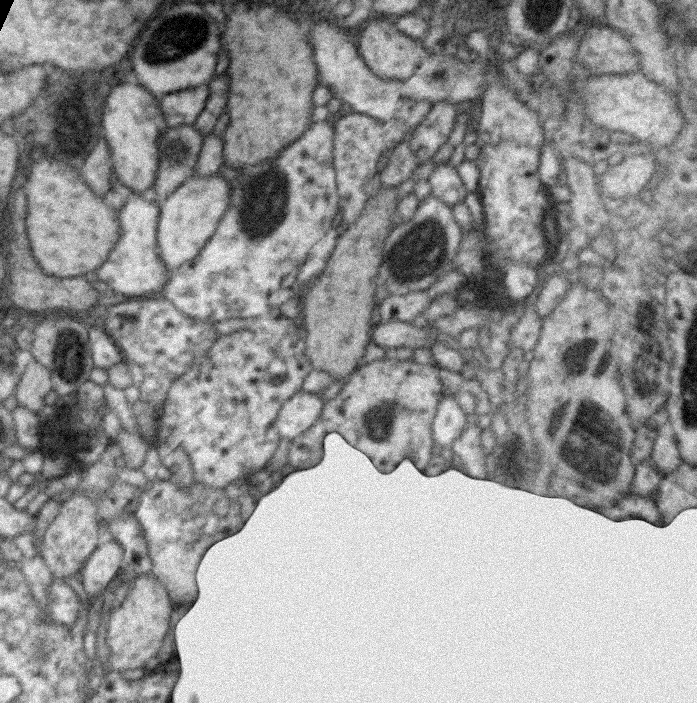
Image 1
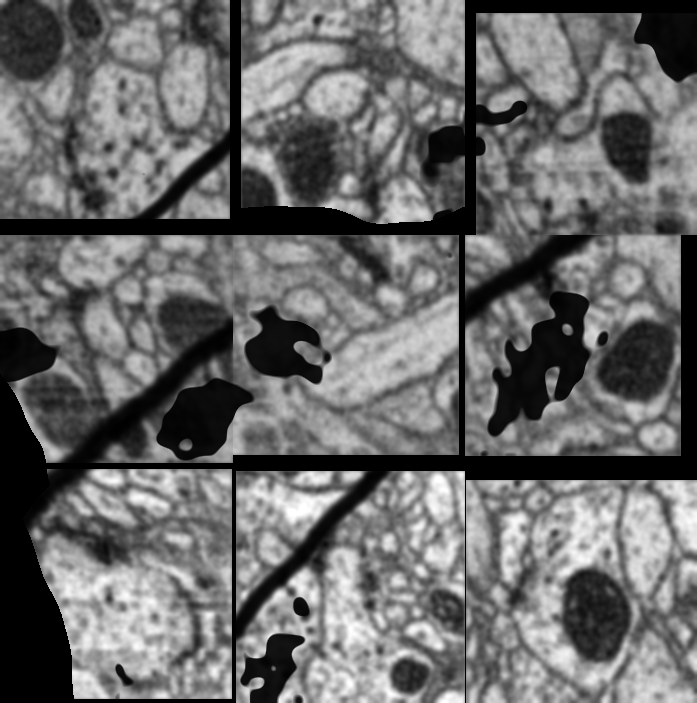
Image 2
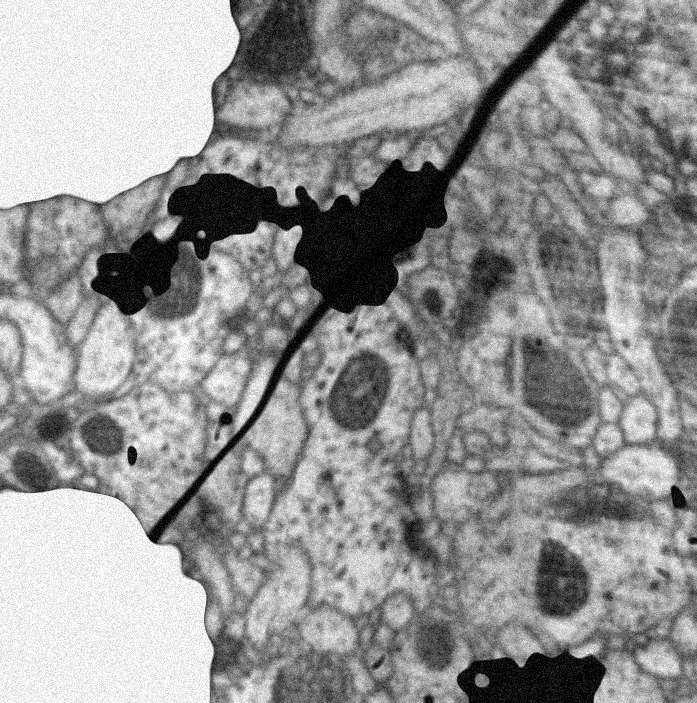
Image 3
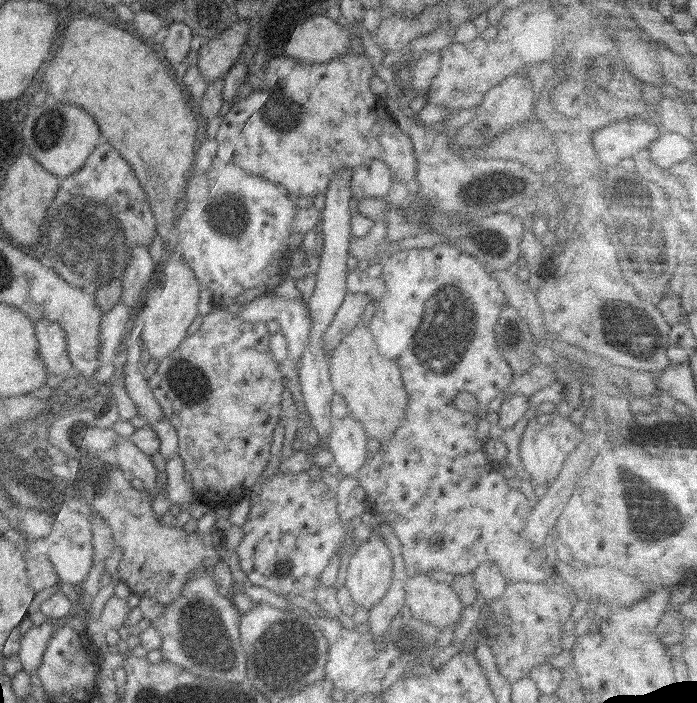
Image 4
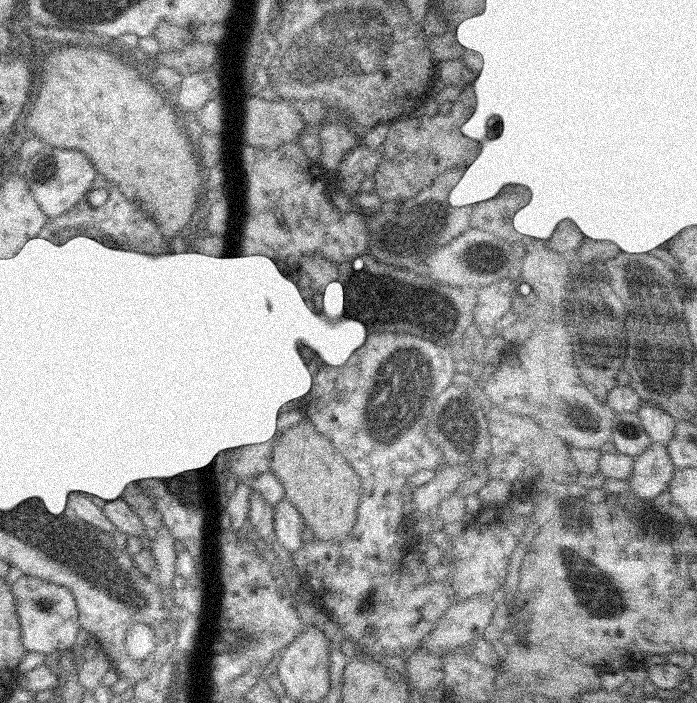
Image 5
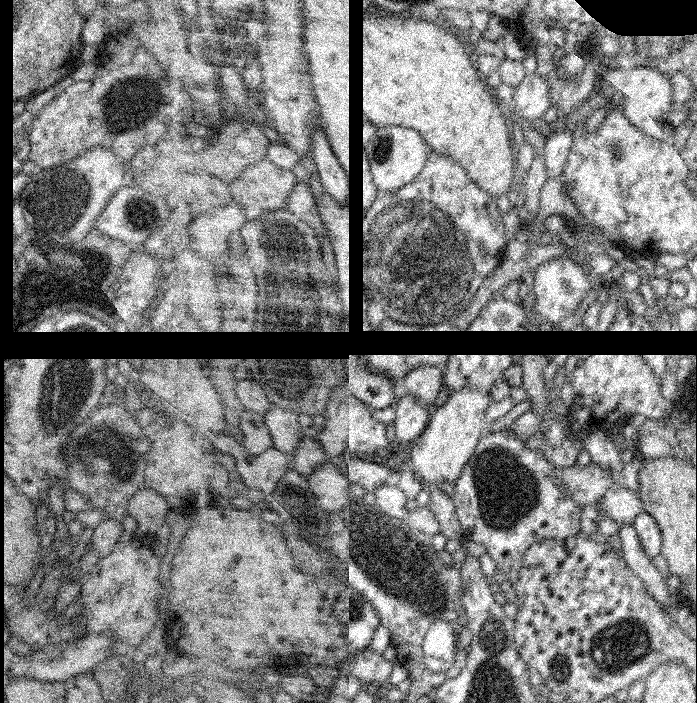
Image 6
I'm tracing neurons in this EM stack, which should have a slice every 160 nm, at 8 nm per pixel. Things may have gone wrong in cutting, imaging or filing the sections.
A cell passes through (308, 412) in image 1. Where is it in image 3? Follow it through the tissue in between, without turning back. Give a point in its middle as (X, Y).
(258, 496)

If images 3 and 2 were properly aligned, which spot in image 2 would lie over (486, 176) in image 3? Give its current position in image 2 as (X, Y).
(270, 245)

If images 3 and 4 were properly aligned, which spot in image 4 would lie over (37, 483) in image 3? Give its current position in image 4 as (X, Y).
(110, 427)

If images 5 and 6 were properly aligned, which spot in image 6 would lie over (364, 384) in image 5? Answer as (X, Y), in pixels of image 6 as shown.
(24, 395)

